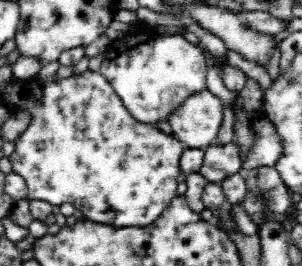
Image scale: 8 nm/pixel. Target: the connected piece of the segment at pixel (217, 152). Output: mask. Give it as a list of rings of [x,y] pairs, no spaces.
[[[238,136],[227,143],[211,141],[203,148],[203,163],[199,173],[209,181],[220,182],[231,173],[240,172],[243,160],[243,151]]]

